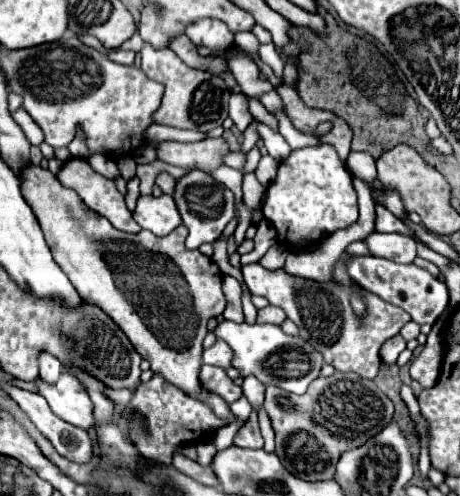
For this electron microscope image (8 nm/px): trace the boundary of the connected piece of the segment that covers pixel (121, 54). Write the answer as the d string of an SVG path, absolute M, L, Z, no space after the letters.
M115 50L109 54L109 60L117 62L117 64L133 64L135 52L133 50Z

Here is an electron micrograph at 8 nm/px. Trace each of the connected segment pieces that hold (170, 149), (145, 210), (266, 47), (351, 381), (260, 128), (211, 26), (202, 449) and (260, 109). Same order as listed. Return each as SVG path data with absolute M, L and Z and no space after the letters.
M205 138L201 142L191 142L191 144L161 142L157 148L157 158L173 166L213 170L221 164L223 154L227 152L229 148L223 138Z
M163 194L161 198L141 196L137 200L133 218L141 228L151 230L157 236L167 236L177 226L181 226L181 214L175 206L175 200L167 194Z
M269 42L269 44L259 44L259 56L265 64L269 64L273 68L273 72L281 78L283 76L283 62L275 50L275 46Z
M335 372L331 378L317 378L303 396L281 390L281 430L273 430L275 454L285 470L301 480L333 480L341 454L363 446L379 434L391 418L393 402L373 380L349 372Z
M257 122L257 132L259 132L259 136L263 138L269 154L271 154L277 162L283 162L283 160L289 156L291 148L289 148L289 144L285 142L285 138L283 138L277 130L269 128L269 126L263 124L263 122Z
M199 18L187 24L185 34L191 38L191 42L209 48L227 48L233 44L233 32L225 22L215 18Z
M207 440L207 442L197 444L197 452L199 452L199 462L201 464L211 464L217 450L215 450L215 444L211 440Z
M247 98L247 104L249 104L249 112L251 112L251 116L255 116L255 118L261 118L263 122L269 122L269 126L273 126L273 128L277 128L277 122L275 122L275 118L265 110L265 106L257 100L257 98Z

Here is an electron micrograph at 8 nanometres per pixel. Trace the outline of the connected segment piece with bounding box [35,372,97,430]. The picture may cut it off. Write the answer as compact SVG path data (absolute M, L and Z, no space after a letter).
M63 372L57 385L47 384L41 379L37 379L35 384L39 386L39 394L43 394L59 418L83 430L97 426L93 420L93 402L85 386L73 374Z

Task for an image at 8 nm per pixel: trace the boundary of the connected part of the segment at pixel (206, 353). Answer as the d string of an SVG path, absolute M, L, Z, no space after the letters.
M217 338L217 342L203 350L203 364L213 364L213 366L221 366L221 368L229 368L231 362L229 362L229 354L233 350L229 350L229 346Z

